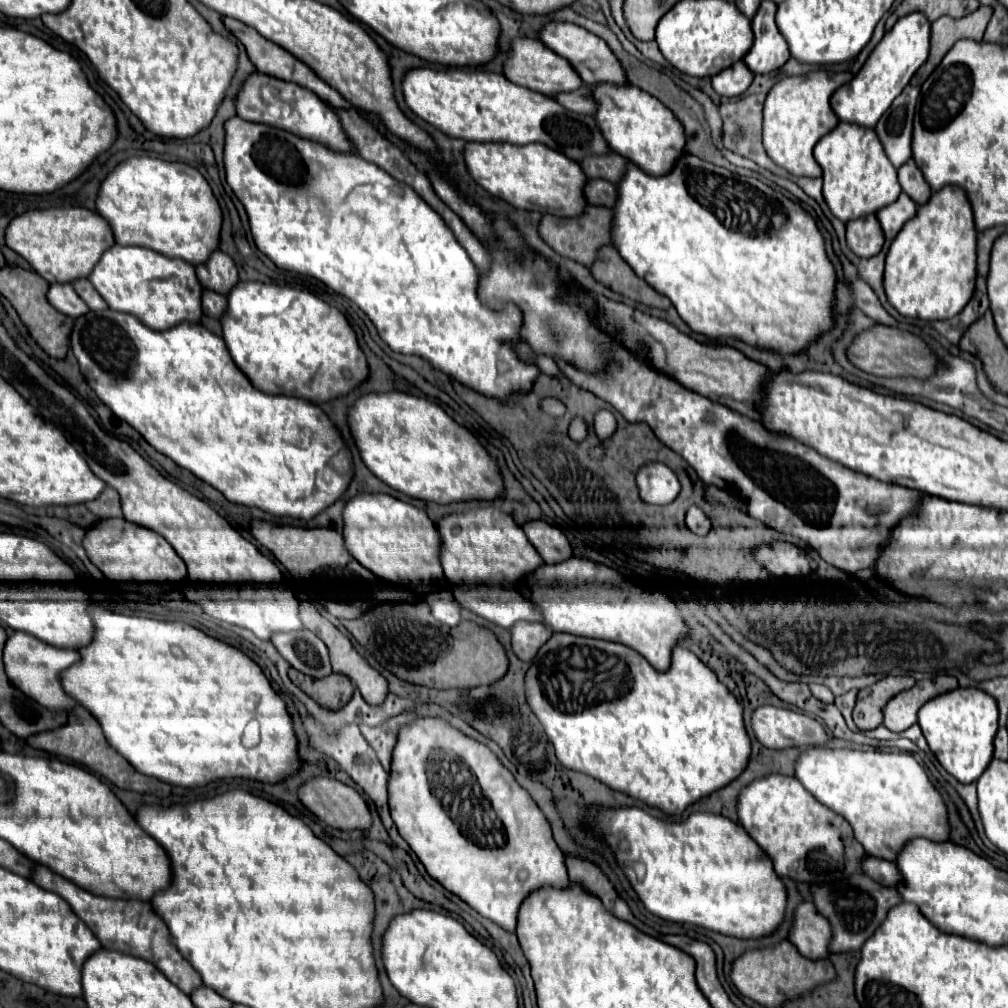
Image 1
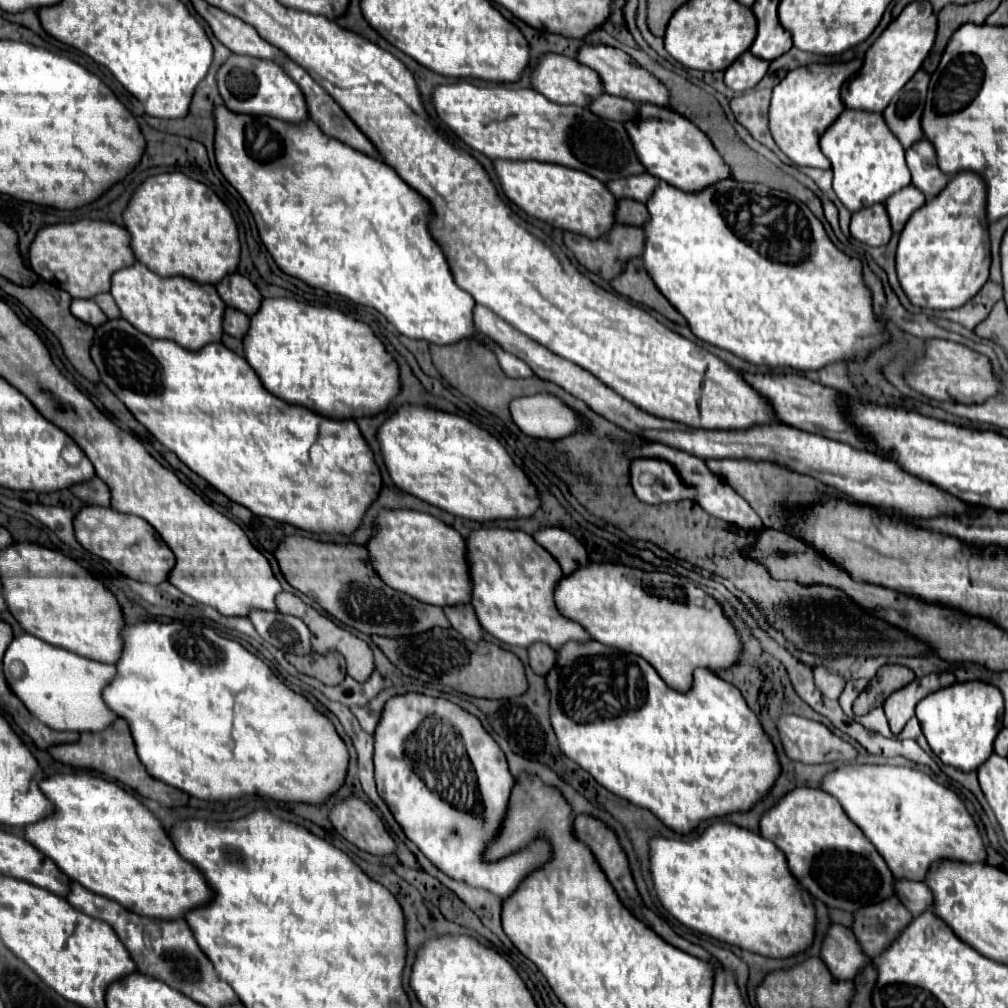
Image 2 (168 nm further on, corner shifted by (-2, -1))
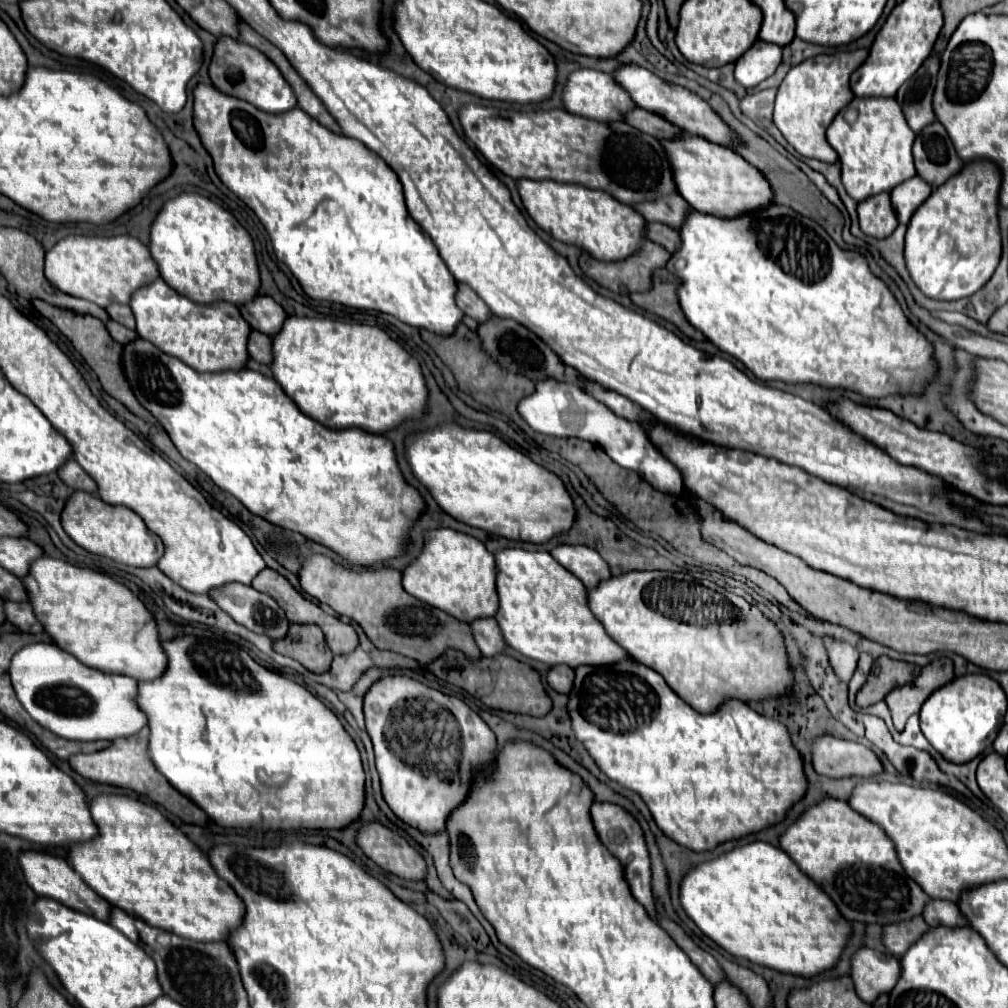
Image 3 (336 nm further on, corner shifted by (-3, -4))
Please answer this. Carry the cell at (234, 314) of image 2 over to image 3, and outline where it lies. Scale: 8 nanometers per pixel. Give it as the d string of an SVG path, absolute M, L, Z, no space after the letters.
M253 330L249 336L249 356L253 360L257 360L259 364L267 364L271 366L273 360L273 352L271 352L271 338Z

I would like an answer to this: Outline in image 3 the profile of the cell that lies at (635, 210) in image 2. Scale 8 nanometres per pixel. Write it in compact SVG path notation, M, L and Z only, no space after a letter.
M651 222L647 224L647 238L659 246L663 246L667 252L675 252L681 246L681 238L679 232L675 232L675 228L669 228L665 224L657 224Z

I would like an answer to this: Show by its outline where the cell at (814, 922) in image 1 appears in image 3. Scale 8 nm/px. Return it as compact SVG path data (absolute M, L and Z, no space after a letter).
M863 948L853 956L851 978L859 998L873 1004L881 994L895 988L897 980L901 978L901 964L891 954Z

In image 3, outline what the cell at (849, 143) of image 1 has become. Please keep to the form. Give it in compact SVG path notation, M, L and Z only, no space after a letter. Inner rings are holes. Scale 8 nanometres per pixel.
M893 96L855 98L831 122L831 126L827 128L827 140L839 154L843 184L849 196L857 202L879 192L891 192L891 188L915 176L915 164L911 154L915 132L909 128L905 114ZM849 108L857 110L857 120L853 124L845 120L845 112Z

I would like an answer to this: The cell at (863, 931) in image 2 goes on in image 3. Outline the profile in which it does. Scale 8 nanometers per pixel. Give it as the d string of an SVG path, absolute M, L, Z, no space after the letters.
M915 916L915 920L909 920L907 924L889 924L883 928L883 942L885 946L895 954L905 954L911 944L915 944L925 932L929 930L929 924L923 920L923 916Z

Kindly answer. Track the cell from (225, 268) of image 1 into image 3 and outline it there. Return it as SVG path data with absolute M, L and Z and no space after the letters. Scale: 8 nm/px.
M257 296L253 302L239 306L239 310L243 312L243 318L251 324L253 330L263 332L267 336L275 336L287 320L285 310L273 298L267 296Z

